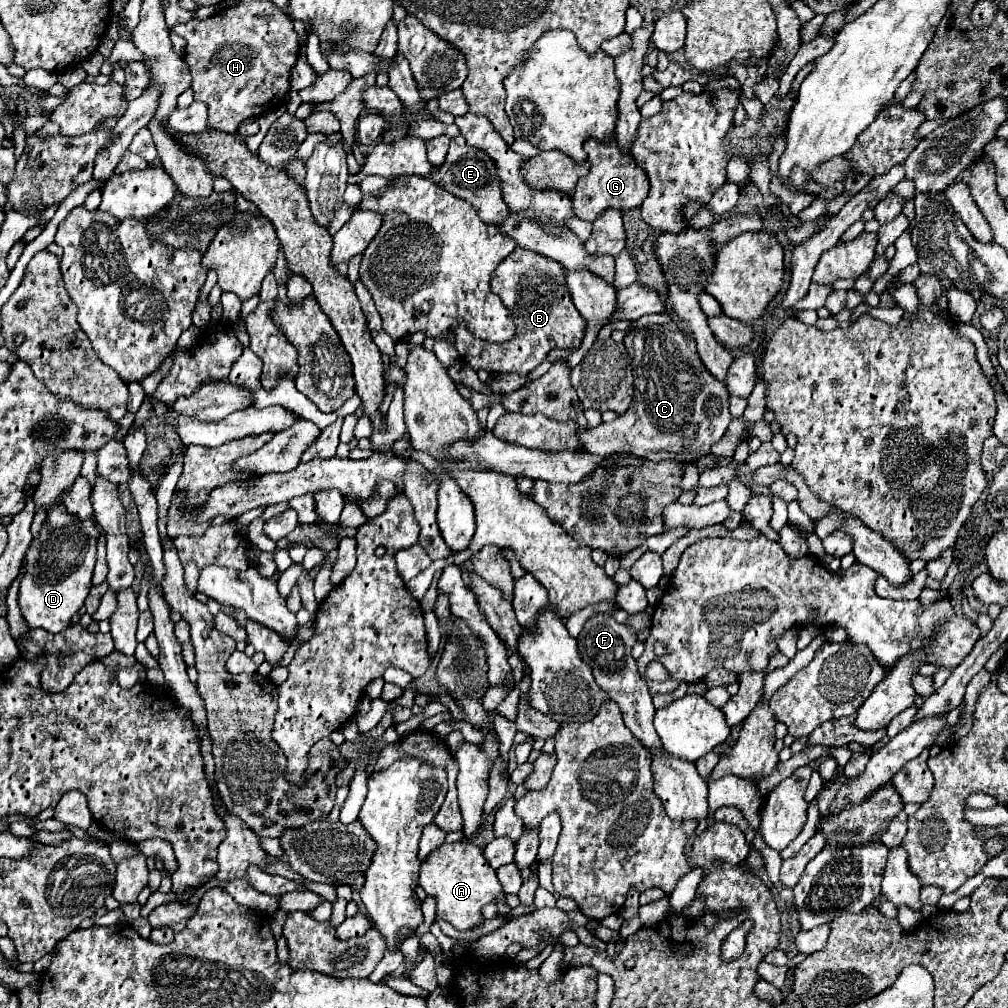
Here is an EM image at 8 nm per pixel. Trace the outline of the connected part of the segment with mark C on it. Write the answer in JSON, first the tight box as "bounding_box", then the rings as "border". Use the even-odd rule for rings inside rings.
{"bounding_box":[578,324,732,462],"border":[[[676,324],[636,328],[625,336],[623,343],[632,354],[632,408],[610,424],[600,424],[592,430],[578,430],[586,450],[600,456],[628,452],[652,462],[692,462],[710,454],[710,448],[722,438],[732,420],[726,386],[706,372],[698,354],[690,352],[686,336]]]}

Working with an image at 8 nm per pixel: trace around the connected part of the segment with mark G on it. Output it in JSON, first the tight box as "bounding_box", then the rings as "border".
{"bounding_box":[572,134,650,222],"border":[[[612,134],[612,140],[588,138],[584,144],[584,150],[588,152],[590,172],[576,182],[576,190],[572,196],[572,206],[576,208],[576,218],[594,222],[596,216],[602,214],[606,208],[618,208],[618,210],[626,212],[644,202],[644,198],[648,196],[648,188],[650,188],[648,176],[634,162],[630,152],[620,152],[620,146],[616,144],[616,134]]]}

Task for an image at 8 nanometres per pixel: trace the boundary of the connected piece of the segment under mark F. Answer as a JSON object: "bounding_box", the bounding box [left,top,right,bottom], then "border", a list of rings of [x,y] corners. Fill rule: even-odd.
{"bounding_box":[578,614,662,750],"border":[[[594,614],[586,620],[584,630],[578,634],[578,652],[586,664],[592,666],[594,678],[604,688],[612,700],[618,704],[622,712],[624,724],[630,728],[630,732],[650,750],[662,750],[662,742],[652,726],[652,716],[654,716],[654,704],[648,692],[646,682],[638,674],[636,660],[632,658],[632,646],[636,642],[636,634],[632,634],[624,624],[618,624],[612,616],[608,614]]]}

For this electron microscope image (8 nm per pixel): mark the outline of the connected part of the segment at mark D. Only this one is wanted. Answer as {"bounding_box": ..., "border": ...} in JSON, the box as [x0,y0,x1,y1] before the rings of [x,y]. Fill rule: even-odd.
{"bounding_box":[18,504,100,634],"border":[[[54,504],[24,556],[24,576],[20,578],[18,606],[28,628],[42,628],[58,634],[70,626],[70,618],[80,610],[92,586],[96,562],[96,542],[100,528],[94,520],[76,520],[64,504]]]}

